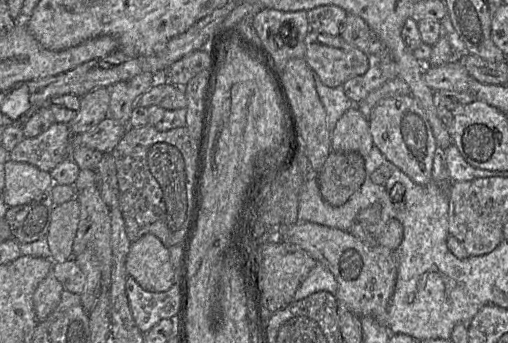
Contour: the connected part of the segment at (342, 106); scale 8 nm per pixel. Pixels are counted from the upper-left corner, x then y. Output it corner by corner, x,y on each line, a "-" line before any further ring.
315,73
314,80
318,96
326,112
327,128
331,136
340,117
356,104
345,95
343,85
335,88
327,87

